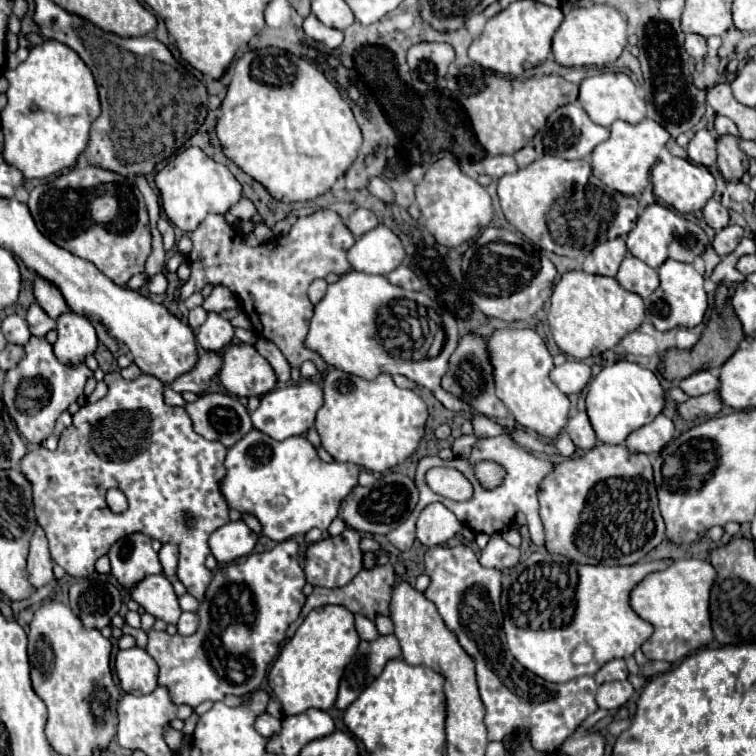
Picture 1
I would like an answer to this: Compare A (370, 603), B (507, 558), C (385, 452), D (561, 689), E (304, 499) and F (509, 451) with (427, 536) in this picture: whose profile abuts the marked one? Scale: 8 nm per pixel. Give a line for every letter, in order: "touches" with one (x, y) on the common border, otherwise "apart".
A: apart
B: apart
C: apart
D: touches (435, 546)
E: apart
F: touches (445, 506)

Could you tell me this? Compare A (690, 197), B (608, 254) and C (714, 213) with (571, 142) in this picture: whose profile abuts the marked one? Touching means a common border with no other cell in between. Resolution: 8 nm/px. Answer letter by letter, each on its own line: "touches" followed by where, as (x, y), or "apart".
A: apart
B: apart
C: apart

